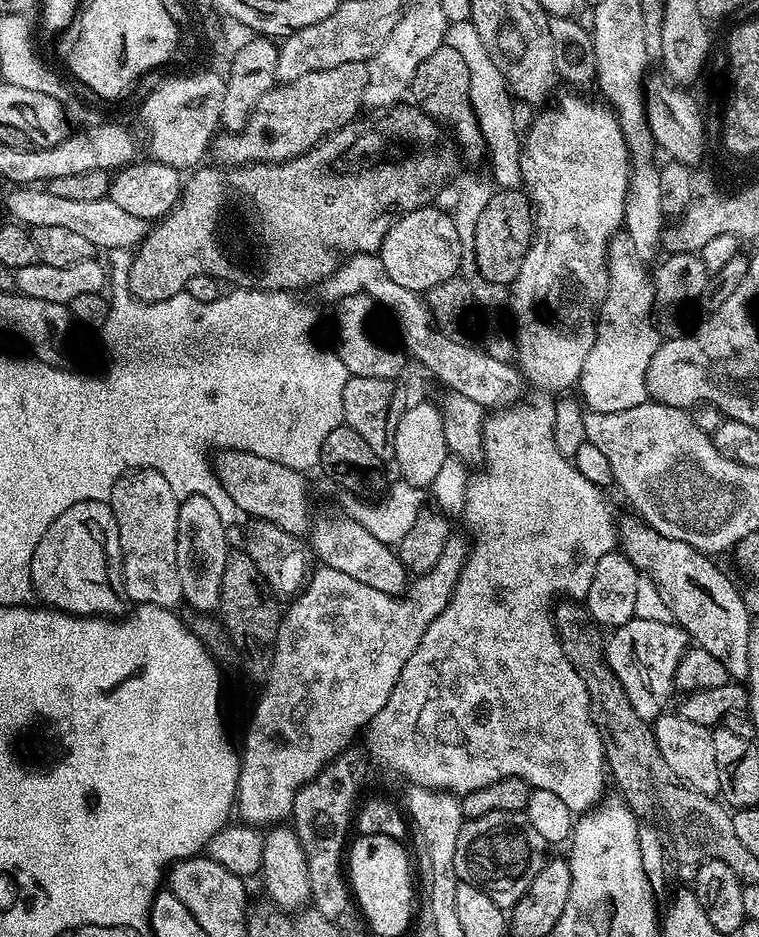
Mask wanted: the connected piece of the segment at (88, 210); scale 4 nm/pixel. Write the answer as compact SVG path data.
M16 186L4 200L4 208L11 219L35 230L46 226L62 226L66 230L74 230L92 244L93 249L111 250L113 248L133 249L150 231L149 221L134 218L134 214L126 214L112 200L107 198L98 201L78 202L77 199L58 198L48 192L44 186Z

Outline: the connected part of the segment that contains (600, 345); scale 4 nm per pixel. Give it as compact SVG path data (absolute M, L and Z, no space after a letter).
M612 239L608 243L608 289L596 320L596 341L590 346L578 381L578 389L584 395L583 403L588 403L591 411L617 412L649 403L646 370L662 343L652 316L655 304L656 291L649 265L638 260L630 240Z

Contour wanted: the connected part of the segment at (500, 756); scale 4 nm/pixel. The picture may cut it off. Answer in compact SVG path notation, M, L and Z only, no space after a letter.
M504 406L499 410L493 411L484 422L484 455L482 465L484 464L484 472L480 472L471 477L466 486L465 504L462 511L464 524L468 528L472 528L470 551L468 561L464 563L462 574L458 578L456 587L452 590L452 597L446 606L446 610L442 610L442 614L438 614L430 622L428 629L422 634L422 642L418 642L418 646L414 650L414 654L410 654L410 658L406 658L406 666L402 666L402 674L398 674L398 682L394 682L394 690L390 690L390 698L386 698L386 706L382 706L382 710L378 710L378 714L374 714L372 719L368 721L362 732L362 740L364 736L363 751L367 753L367 759L377 764L380 768L385 768L388 772L393 772L396 776L405 776L409 785L418 787L443 789L445 792L453 794L463 794L470 790L478 790L478 786L486 786L490 782L498 782L507 776L514 778L522 778L532 788L541 788L542 790L554 790L554 794L558 794L558 798L562 798L562 802L566 802L566 806L570 806L573 814L583 814L596 807L600 803L604 792L604 776L606 780L606 761L604 758L604 740L600 737L598 726L594 726L592 715L588 707L590 706L590 698L586 694L586 682L582 682L582 678L578 678L578 670L574 670L574 666L570 666L570 662L566 658L566 654L562 650L562 642L556 633L556 623L552 620L552 609L557 603L558 598L584 598L587 597L590 590L590 582L594 582L594 570L598 567L598 561L602 558L602 554L610 554L618 544L618 516L612 513L612 504L607 500L605 489L594 486L594 482L590 482L586 478L582 478L582 474L578 474L575 463L569 457L563 456L558 450L558 446L554 442L554 422L556 421L555 407L549 408L516 408L517 406Z

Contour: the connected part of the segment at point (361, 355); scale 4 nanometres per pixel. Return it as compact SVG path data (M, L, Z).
M364 292L350 294L342 298L336 305L336 356L346 366L349 376L362 378L390 378L396 380L404 372L406 356L399 347L391 348L382 337L376 333L376 301Z

